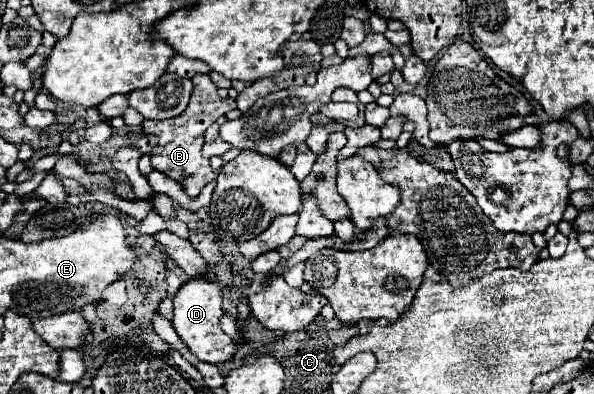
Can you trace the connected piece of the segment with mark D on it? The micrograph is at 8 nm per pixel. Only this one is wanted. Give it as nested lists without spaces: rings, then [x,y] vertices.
[[[191,279],[189,283],[185,283],[175,299],[173,299],[173,327],[177,331],[177,335],[187,343],[187,347],[191,349],[191,353],[205,361],[205,363],[213,363],[213,365],[221,365],[227,363],[235,357],[237,353],[237,345],[235,341],[223,333],[219,319],[223,317],[223,309],[221,309],[221,287],[215,281],[209,279]]]

